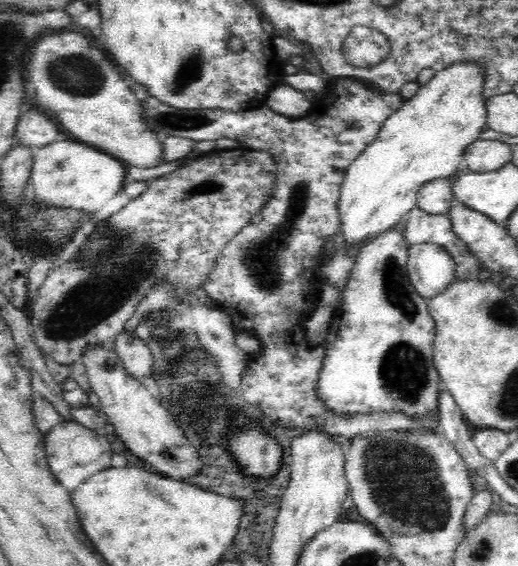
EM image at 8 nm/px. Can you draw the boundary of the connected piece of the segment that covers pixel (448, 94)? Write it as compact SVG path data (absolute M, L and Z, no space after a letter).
M468 61L452 63L448 68L441 71L436 71L436 74L431 80L422 85L413 97L403 102L403 105L393 112L382 125L380 132L374 139L374 142L370 144L362 154L358 156L356 160L348 167L344 180L341 184L340 196L338 198L338 215L342 218L342 226L338 232L342 233L343 238L346 241L347 247L356 250L360 248L368 238L372 235L377 235L379 232L388 230L390 227L394 227L403 223L406 215L417 206L417 196L420 187L430 180L436 180L441 177L450 177L456 174L456 170L462 166L462 158L466 148L469 148L470 144L473 144L480 138L480 133L487 129L487 110L486 110L486 98L482 96L484 90L484 69L482 65L478 63L470 63Z

